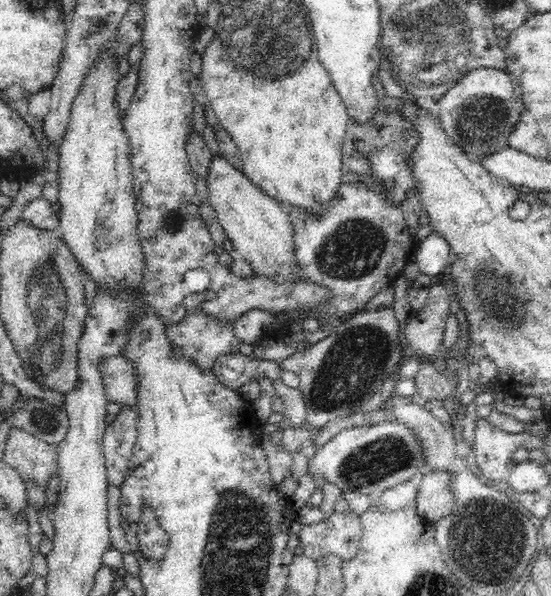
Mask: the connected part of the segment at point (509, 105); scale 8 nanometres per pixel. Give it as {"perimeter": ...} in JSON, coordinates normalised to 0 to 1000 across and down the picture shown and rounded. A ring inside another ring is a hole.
{"perimeter":[[[864,114],[811,151],[789,180],[800,216],[817,238],[862,270],[866,262],[895,258],[922,245],[924,230],[949,190],[951,169],[940,134],[918,117]]]}

